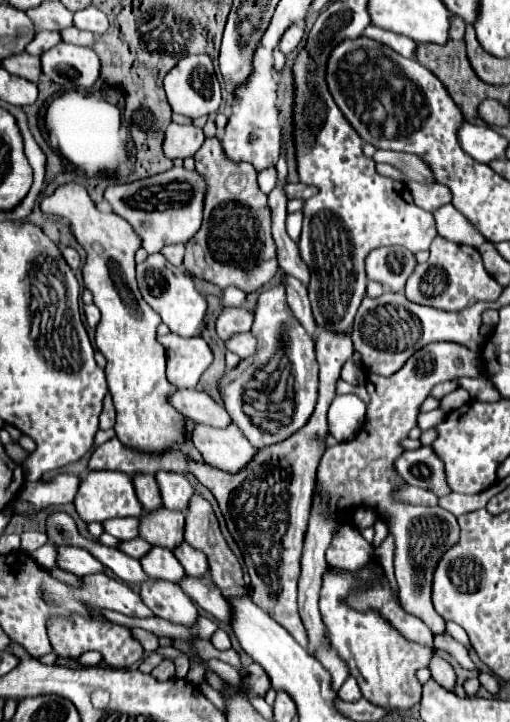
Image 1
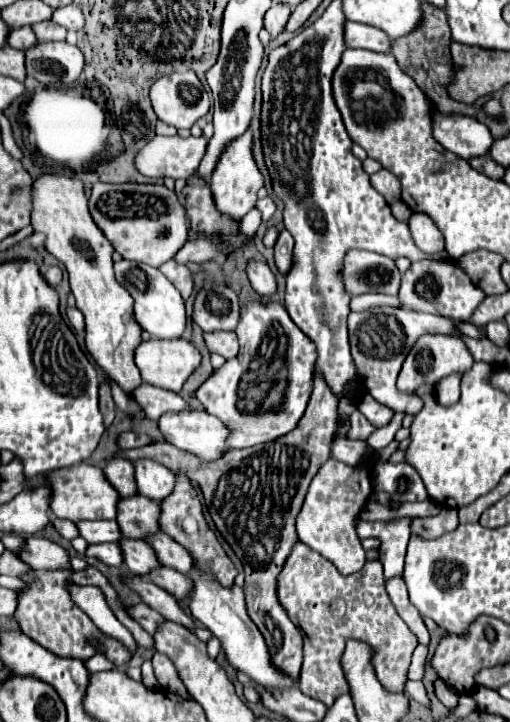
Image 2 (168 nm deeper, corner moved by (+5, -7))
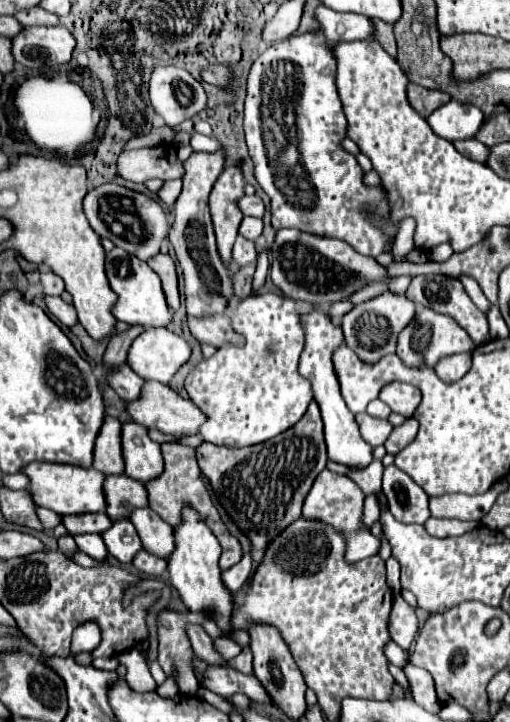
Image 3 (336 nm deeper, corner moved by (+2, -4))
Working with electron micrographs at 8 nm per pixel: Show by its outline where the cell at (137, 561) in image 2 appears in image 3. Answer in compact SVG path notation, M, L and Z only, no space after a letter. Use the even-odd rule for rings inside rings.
M123 519L123 521L115 521L111 529L107 529L107 533L101 533L109 553L119 559L121 563L131 563L133 557L143 549L141 539L133 527L131 521Z

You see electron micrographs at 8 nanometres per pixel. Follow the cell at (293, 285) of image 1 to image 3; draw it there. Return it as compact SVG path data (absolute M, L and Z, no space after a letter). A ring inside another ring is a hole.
M237 237L235 245L233 245L233 259L243 267L243 265L249 265L249 263L255 263L257 261L257 249L255 249L255 243L253 241L247 241L243 237Z

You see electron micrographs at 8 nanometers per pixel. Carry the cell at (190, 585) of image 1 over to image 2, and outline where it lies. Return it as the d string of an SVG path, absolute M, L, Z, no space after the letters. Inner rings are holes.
M166 566L154 568L154 570L148 574L148 578L150 578L156 586L160 586L160 588L164 588L166 592L170 592L172 596L176 596L178 600L188 598L190 590L192 590L192 580L190 580L186 574L182 574L182 572L178 572L178 570L172 570L172 568L166 568Z

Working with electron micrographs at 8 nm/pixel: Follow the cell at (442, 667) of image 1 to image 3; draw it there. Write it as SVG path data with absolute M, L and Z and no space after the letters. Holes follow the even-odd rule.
M389 643L387 647L385 647L385 655L387 655L387 659L389 659L389 663L393 663L395 667L405 667L407 665L407 661L409 661L409 653L407 651L403 651L397 643Z

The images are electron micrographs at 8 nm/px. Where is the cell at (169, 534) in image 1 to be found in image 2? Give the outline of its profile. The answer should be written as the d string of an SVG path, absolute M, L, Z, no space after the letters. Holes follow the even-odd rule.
M140 494L120 498L116 522L124 538L144 538L152 532L158 532L160 504L144 498Z

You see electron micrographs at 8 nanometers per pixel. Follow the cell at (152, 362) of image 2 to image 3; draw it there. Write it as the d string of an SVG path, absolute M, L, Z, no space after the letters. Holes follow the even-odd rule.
M145 329L129 349L129 367L139 373L147 381L159 381L163 385L169 385L169 381L175 377L175 373L181 369L183 363L187 363L191 357L191 347L189 343L181 337L171 333L169 329Z

